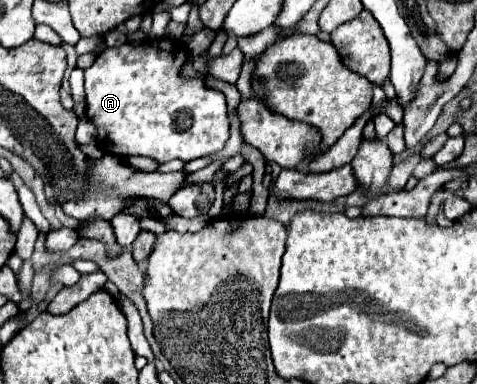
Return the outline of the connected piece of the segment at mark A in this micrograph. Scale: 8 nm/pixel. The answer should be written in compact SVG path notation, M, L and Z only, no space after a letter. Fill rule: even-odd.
M161 37L155 41L141 41L139 45L123 43L109 47L97 55L95 63L85 69L85 93L87 93L87 117L97 127L99 147L107 147L117 157L143 155L157 159L159 163L171 159L191 161L207 157L223 149L229 139L229 117L225 95L219 89L209 89L205 77L185 77L183 67L189 59L181 41Z

